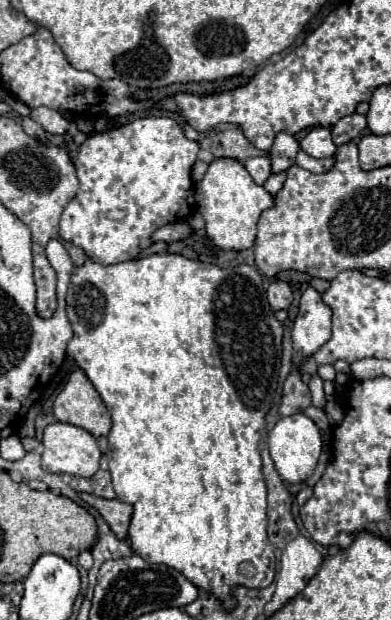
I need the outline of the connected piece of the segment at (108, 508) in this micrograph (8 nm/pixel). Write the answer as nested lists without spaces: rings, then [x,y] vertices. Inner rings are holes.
[[[79,494],[83,502],[87,502],[89,506],[93,506],[103,520],[109,524],[109,528],[113,528],[113,534],[119,540],[127,538],[127,530],[129,530],[129,522],[133,516],[133,506],[125,504],[121,500],[105,500],[105,498],[97,498],[93,494]]]

